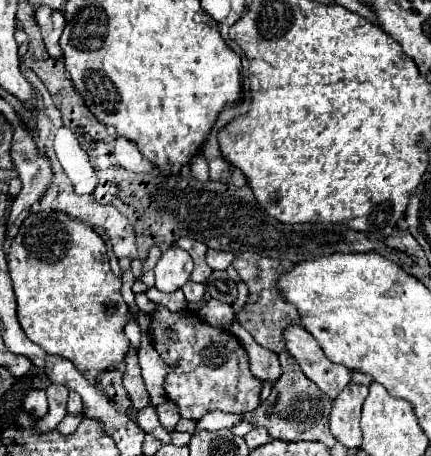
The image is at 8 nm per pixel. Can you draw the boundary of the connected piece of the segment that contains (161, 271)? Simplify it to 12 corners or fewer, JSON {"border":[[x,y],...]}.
{"border":[[172,245],[154,267],[156,289],[182,289],[192,257]]}

